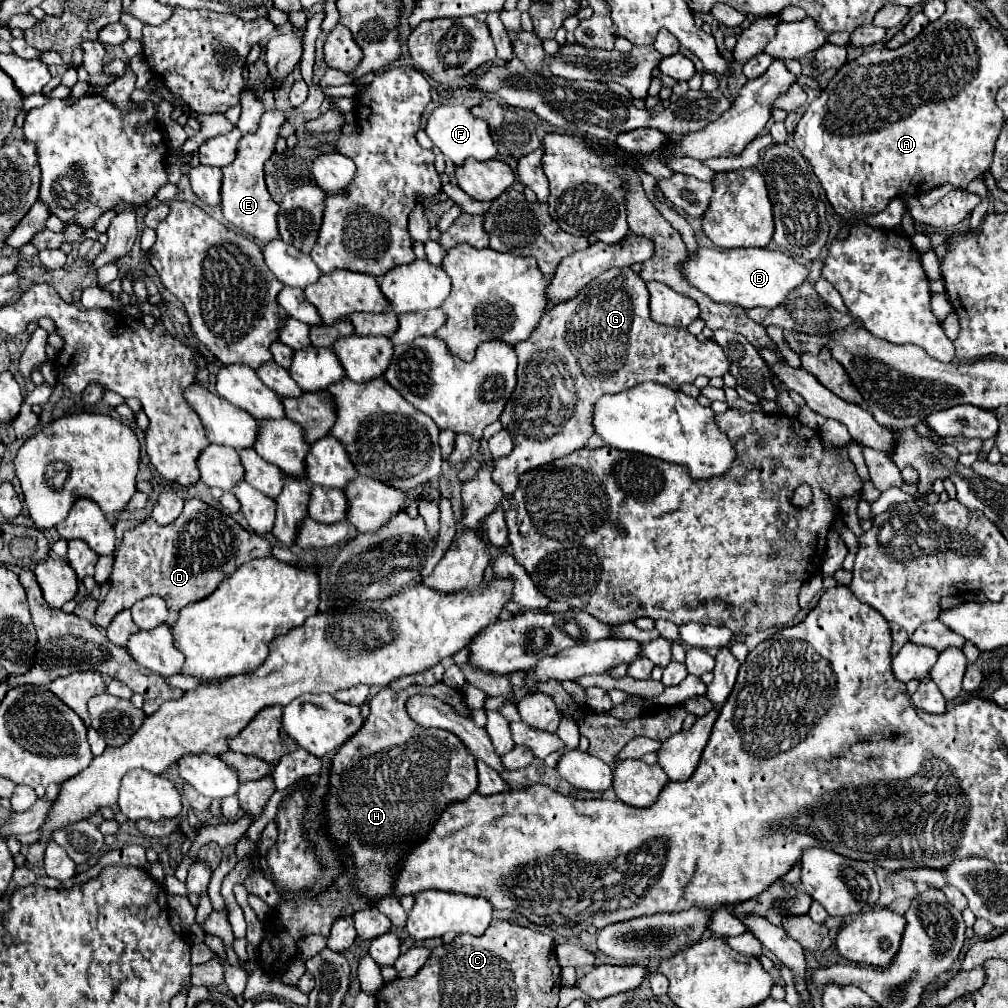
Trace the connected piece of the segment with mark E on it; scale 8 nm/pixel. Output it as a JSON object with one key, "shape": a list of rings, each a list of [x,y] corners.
{"shape":[[[280,110],[264,112],[264,116],[260,118],[260,124],[258,124],[258,130],[242,136],[236,160],[222,168],[222,174],[224,174],[222,214],[224,214],[224,218],[260,242],[272,242],[280,236],[278,224],[276,224],[278,204],[272,200],[272,196],[266,190],[264,162],[274,152],[274,144],[278,140],[278,128],[282,124],[284,124],[284,112],[280,112]]]}

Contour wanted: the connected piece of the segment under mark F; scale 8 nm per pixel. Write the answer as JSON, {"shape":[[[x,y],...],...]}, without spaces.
{"shape":[[[448,104],[448,106],[438,106],[426,124],[426,134],[430,136],[430,140],[434,142],[434,146],[446,156],[450,158],[456,166],[464,164],[466,158],[476,158],[476,160],[492,160],[496,158],[496,144],[490,136],[490,128],[482,118],[476,118],[466,106],[462,104]]]}

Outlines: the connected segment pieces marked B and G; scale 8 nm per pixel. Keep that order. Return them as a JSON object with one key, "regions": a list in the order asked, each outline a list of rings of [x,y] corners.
{"regions":[[[[698,248],[688,256],[680,270],[690,286],[696,286],[700,292],[708,294],[714,302],[738,304],[742,308],[778,306],[786,298],[788,290],[800,286],[808,276],[808,270],[796,264],[784,252],[772,252],[764,248]]],[[[632,268],[606,270],[598,278],[588,282],[588,286],[584,286],[574,298],[552,306],[544,314],[540,326],[532,332],[532,336],[514,346],[520,362],[518,384],[500,416],[504,430],[510,432],[514,440],[514,450],[504,458],[492,460],[492,480],[502,488],[506,498],[514,494],[518,478],[524,472],[536,470],[538,466],[550,464],[586,446],[588,438],[592,436],[588,418],[592,418],[592,406],[602,394],[620,392],[642,382],[660,382],[678,390],[678,386],[694,382],[698,376],[712,378],[724,376],[728,372],[730,362],[716,340],[700,342],[684,328],[656,324],[650,318],[648,298],[650,294],[644,280]]]]}

